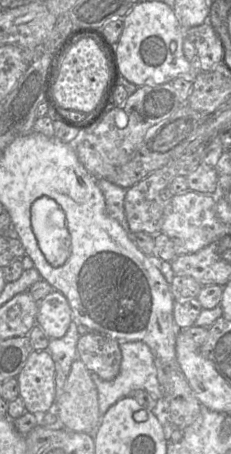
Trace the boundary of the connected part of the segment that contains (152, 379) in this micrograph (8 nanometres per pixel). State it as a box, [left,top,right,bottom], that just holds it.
[90,341,164,422]

